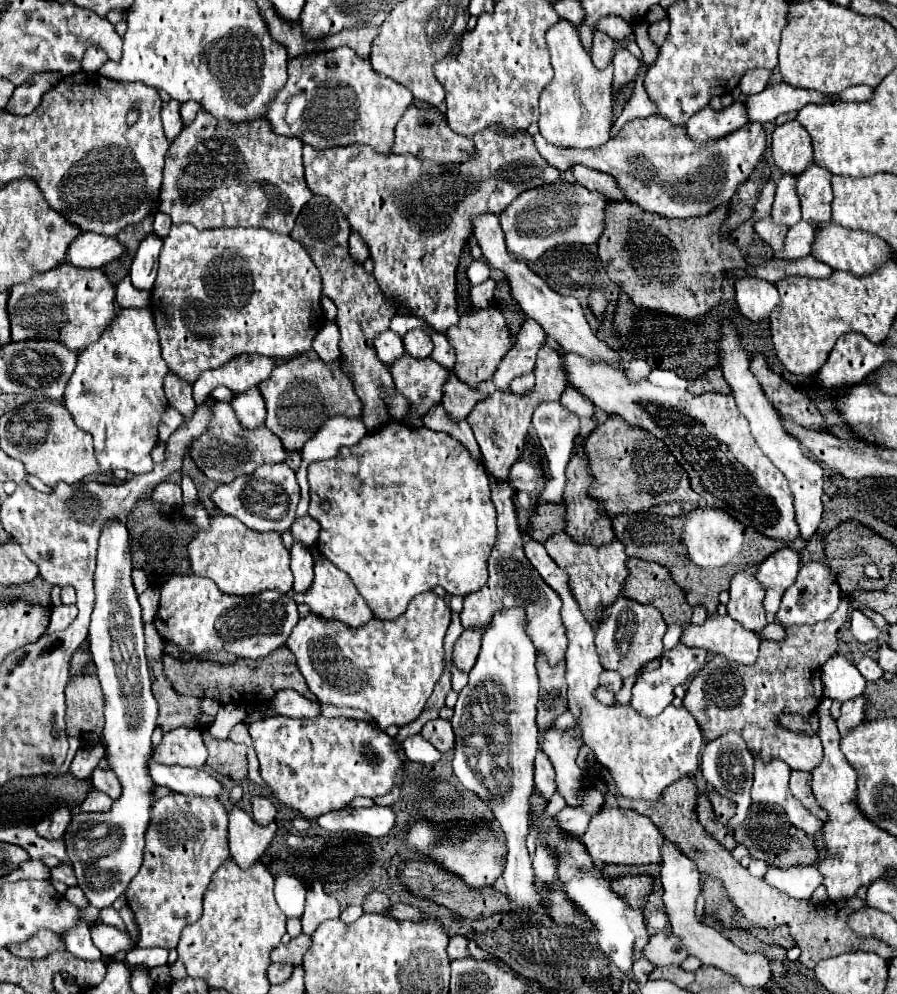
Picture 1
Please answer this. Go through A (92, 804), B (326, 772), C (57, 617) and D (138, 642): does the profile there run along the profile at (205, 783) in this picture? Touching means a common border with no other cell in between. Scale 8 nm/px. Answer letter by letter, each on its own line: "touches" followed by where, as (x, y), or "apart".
A: apart
B: apart
C: apart
D: touches (150, 773)

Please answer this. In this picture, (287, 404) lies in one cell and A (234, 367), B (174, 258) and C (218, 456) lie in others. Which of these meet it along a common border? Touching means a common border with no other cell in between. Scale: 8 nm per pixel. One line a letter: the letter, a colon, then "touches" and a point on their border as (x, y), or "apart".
A: touches (267, 377)
B: touches (298, 355)
C: touches (277, 436)

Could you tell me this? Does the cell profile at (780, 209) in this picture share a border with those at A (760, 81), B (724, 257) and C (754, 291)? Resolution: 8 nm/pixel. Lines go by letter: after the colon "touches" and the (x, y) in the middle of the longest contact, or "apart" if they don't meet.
A: apart
B: apart
C: apart

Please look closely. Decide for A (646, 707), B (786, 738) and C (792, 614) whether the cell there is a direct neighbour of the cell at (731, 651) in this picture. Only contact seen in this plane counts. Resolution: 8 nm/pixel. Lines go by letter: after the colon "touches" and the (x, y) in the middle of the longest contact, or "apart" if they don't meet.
A: touches (696, 647)
B: touches (741, 663)
C: apart

